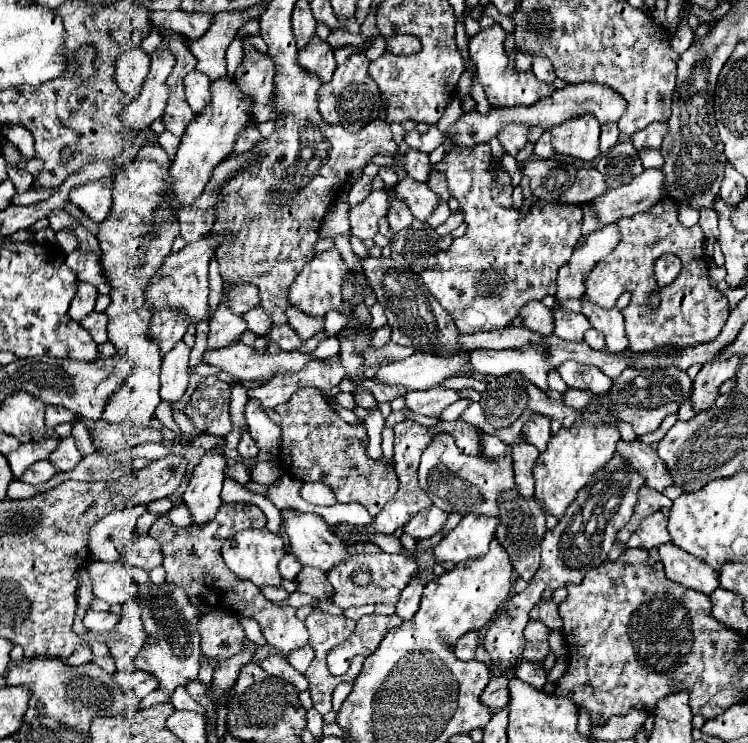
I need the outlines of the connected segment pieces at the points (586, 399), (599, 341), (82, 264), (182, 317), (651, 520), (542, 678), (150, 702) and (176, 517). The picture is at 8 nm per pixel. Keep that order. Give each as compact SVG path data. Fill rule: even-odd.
M570 388L566 394L564 394L564 402L576 410L584 410L586 404L590 404L590 400L594 400L596 396L592 392L582 392L578 388Z
M594 328L586 332L586 338L584 338L586 344L590 344L590 348L594 350L604 350L604 336L600 332L596 332Z
M74 250L66 256L66 264L70 266L70 270L76 274L78 280L84 280L84 282L90 282L98 288L100 294L108 294L110 288L104 286L104 278L102 278L102 268L100 268L100 262L94 254L90 252L80 252L80 250Z
M170 310L156 312L152 316L148 336L152 342L156 342L160 346L162 356L166 352L170 352L170 348L174 348L174 344L178 344L182 340L182 336L186 334L188 324L190 324L190 320L186 320L186 318L188 318L186 314L170 312Z
M656 512L642 520L640 528L630 536L630 548L656 548L658 544L664 544L670 540L670 534L666 530L666 516L662 512Z
M522 660L520 666L516 668L516 674L518 674L518 678L520 678L522 682L532 684L534 688L542 688L542 686L546 684L546 672L544 672L542 664Z
M152 692L152 694L148 694L142 702L140 702L140 708L150 708L150 706L156 706L156 704L160 704L160 702L168 702L170 700L170 696L168 694L164 694L164 692Z
M186 502L176 504L176 506L168 512L168 518L170 518L170 522L176 524L176 526L190 526L190 512L186 512Z

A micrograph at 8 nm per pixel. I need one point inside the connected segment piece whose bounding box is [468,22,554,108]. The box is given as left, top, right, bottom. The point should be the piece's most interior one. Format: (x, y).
(505, 88)

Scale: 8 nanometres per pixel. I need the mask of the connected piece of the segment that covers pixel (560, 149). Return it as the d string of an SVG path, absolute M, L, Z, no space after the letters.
M576 116L574 120L566 120L562 124L556 124L552 132L552 146L558 154L574 156L580 160L592 160L600 154L598 150L598 136L600 136L600 122L594 116Z

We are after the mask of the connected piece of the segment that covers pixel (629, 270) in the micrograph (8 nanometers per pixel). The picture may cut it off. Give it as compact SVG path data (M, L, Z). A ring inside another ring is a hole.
M658 202L654 208L650 208L650 212L622 218L616 222L616 226L620 228L622 240L618 248L610 252L610 256L600 260L586 274L586 300L610 310L616 306L616 300L622 292L632 294L630 304L622 310L632 352L650 352L662 344L686 348L714 340L728 318L728 300L724 292L710 286L702 228L698 224L692 228L682 226L676 206L668 206L664 202ZM668 252L682 260L682 272L672 284L658 286L652 266L656 258ZM652 292L660 296L660 306L656 310L650 310L646 304Z

